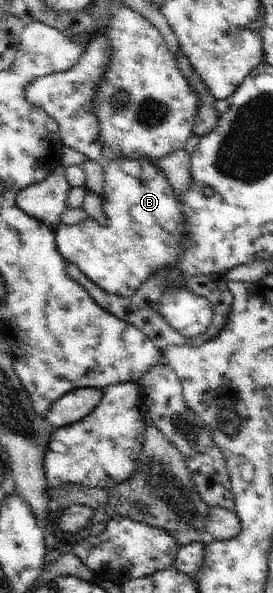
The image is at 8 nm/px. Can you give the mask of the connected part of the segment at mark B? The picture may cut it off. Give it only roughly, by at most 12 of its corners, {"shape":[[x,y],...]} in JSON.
{"shape":[[150,157],[102,161],[106,225],[55,226],[57,250],[131,296],[174,269],[180,192]]}

